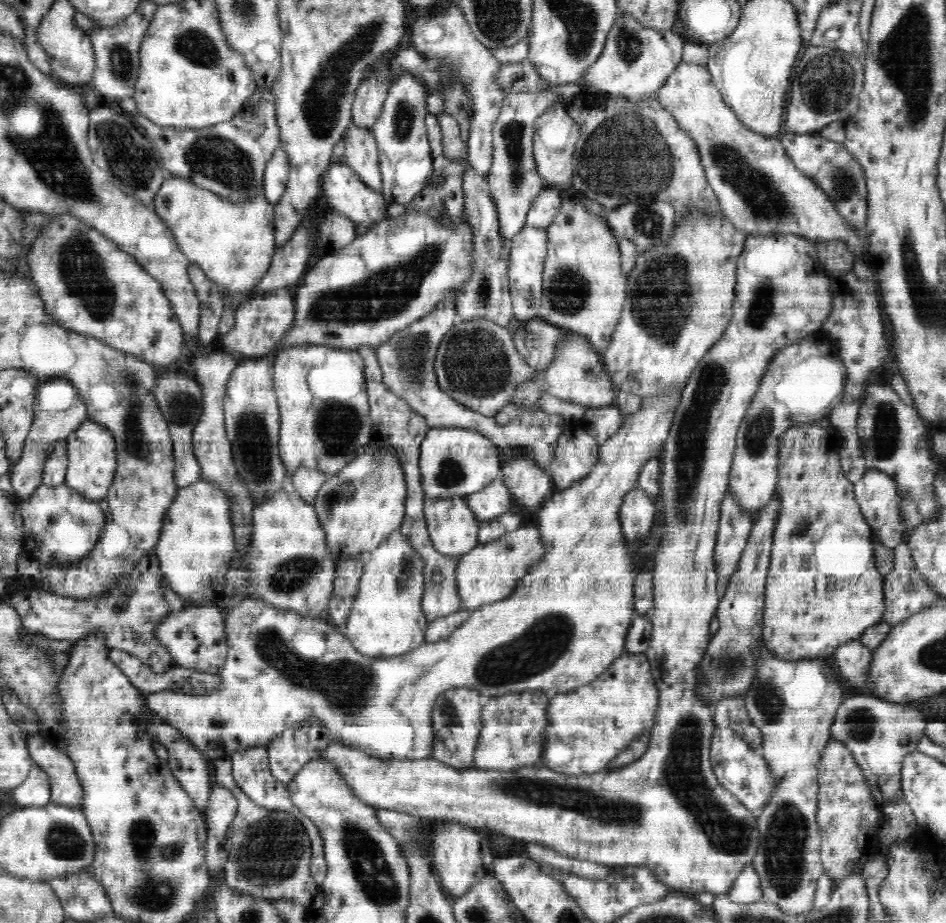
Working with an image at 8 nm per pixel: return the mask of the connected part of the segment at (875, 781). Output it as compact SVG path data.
M862 694L847 695L838 707L834 722L830 727L831 738L841 742L854 755L858 766L862 769L867 783L872 789L873 797L878 804L892 802L899 797L901 790L901 770L904 757L917 748L920 738L925 736L925 713L918 707L902 706L874 697Z

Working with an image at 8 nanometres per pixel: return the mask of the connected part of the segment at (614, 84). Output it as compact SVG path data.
M620 14L619 20L608 33L604 50L598 60L584 72L583 78L576 82L583 92L588 88L604 90L608 94L620 94L634 101L656 95L656 90L664 86L668 76L682 61L685 40L674 30L656 31L642 27L628 14Z

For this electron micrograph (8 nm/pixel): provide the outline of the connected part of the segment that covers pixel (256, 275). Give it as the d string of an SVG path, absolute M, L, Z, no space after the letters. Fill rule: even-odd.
M182 177L167 178L150 205L176 237L176 244L189 264L198 265L210 280L219 284L223 295L235 300L236 308L225 307L219 324L220 335L234 326L234 316L240 304L250 299L256 285L268 272L274 250L274 205L265 195L251 201L232 203L211 190L202 189Z

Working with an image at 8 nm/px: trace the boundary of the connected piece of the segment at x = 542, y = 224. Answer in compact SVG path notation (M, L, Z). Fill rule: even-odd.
M554 186L544 187L529 208L526 225L547 229L561 207L563 198Z

